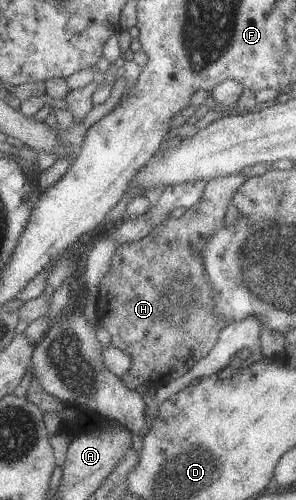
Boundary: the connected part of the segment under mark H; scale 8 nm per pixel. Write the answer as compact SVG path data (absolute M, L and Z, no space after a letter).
M242 173L211 179L205 185L200 199L193 206L186 209L184 215L180 216L179 219L173 219L169 216L162 220L158 226L152 227L149 234L144 236L140 241L132 242L128 245L120 245L115 249L110 269L106 274L106 292L104 292L104 286L102 286L102 284L98 286L98 298L96 298L96 302L98 302L97 324L101 324L106 333L110 336L110 346L115 347L117 350L124 352L127 356L130 356L130 369L127 371L127 374L124 374L124 377L120 378L121 382L129 390L134 391L140 384L153 389L158 385L164 385L172 380L175 380L176 378L179 378L182 374L184 374L184 372L187 372L196 362L198 362L198 360L201 360L204 356L206 356L206 354L208 354L208 352L214 347L222 328L225 328L226 323L224 323L218 316L212 315L212 294L209 290L207 281L203 278L204 266L201 262L201 255L199 253L201 247L207 242L207 237L213 231L224 225L227 205L231 202L236 190L246 180L247 177Z

